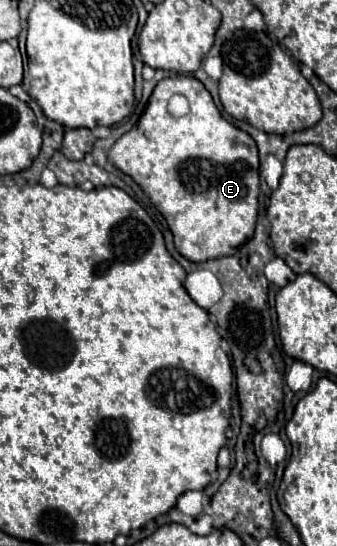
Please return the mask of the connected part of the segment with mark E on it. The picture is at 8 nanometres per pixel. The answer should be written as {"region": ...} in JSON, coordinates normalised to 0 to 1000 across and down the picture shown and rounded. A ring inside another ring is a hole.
{"region":[[[522,137],[481,145],[463,156],[457,170],[445,174],[445,189],[427,211],[415,214],[409,229],[392,233],[380,244],[368,244],[320,277],[320,295],[421,342],[421,350],[445,361],[445,368],[499,405],[499,416],[516,430],[522,460],[558,478],[593,482],[617,474],[677,471],[682,463],[694,463],[682,456],[706,456],[748,434],[766,394],[766,350],[772,350],[766,273],[736,244],[665,222],[623,170],[582,141]],[[516,170],[540,170],[558,181],[564,189],[558,211],[510,214],[499,207],[493,192]]]}

